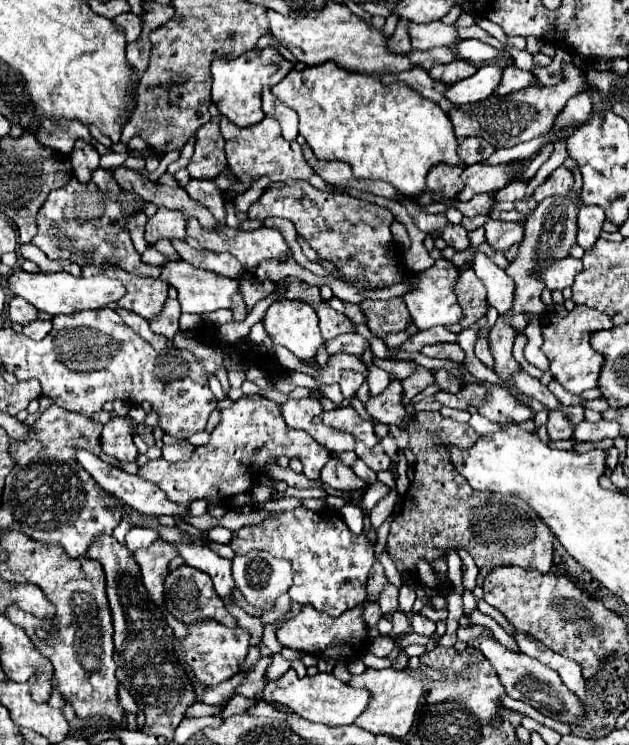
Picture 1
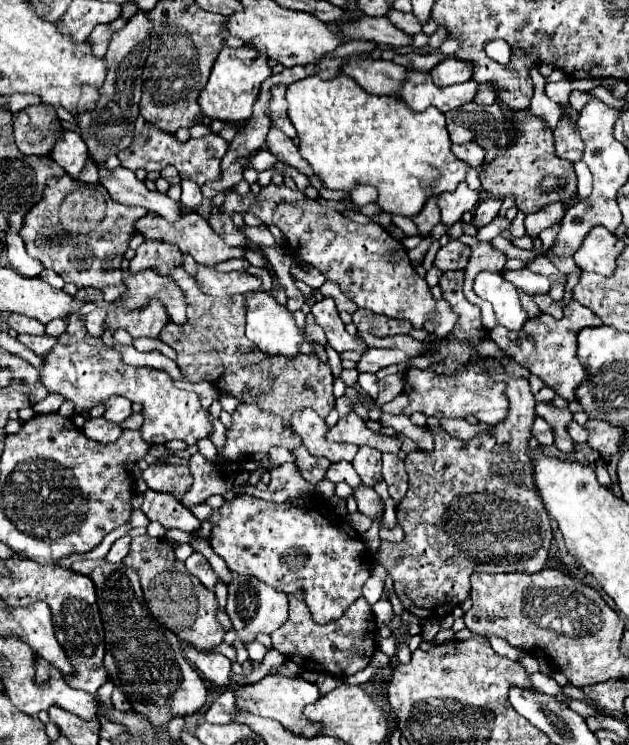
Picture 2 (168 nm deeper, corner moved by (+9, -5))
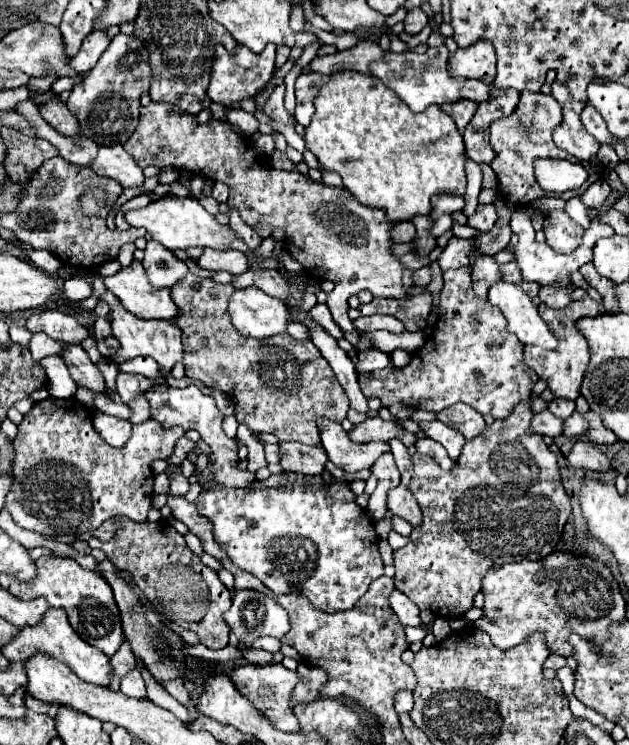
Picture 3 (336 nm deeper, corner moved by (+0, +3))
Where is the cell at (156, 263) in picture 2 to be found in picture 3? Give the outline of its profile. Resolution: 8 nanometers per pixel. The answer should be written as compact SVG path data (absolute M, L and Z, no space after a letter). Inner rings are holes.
M153 239L147 241L143 267L149 273L151 285L157 289L175 285L179 279L183 279L187 275L187 269L189 269L185 265L185 261L177 259L171 251L163 249L163 245L155 243Z

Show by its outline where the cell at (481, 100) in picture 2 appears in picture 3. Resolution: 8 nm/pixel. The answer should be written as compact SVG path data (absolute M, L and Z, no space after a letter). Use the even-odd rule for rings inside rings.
M467 79L463 85L463 99L471 99L475 103L483 103L491 99L491 85L483 83L481 79Z

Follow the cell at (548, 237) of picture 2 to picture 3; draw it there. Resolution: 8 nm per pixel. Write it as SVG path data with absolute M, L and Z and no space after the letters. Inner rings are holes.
M453 237L449 241L449 245L443 249L443 253L439 255L439 265L443 271L447 269L459 269L463 265L471 265L469 255L477 251L477 245L471 239L461 239L461 237Z

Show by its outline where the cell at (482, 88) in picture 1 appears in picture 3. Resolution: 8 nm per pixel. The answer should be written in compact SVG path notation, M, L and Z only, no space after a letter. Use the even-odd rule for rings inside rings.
M445 45L429 47L425 53L385 53L385 57L377 63L371 63L371 73L379 77L389 89L393 89L403 103L415 113L425 111L429 105L443 105L443 103L457 103L461 99L461 89L465 79L449 77L445 69Z

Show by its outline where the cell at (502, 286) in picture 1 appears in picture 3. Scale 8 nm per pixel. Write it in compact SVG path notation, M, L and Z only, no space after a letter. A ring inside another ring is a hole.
M499 279L491 285L487 299L491 305L501 309L503 317L507 319L507 329L515 333L521 343L535 343L543 349L557 347L557 339L545 327L537 307L519 285Z

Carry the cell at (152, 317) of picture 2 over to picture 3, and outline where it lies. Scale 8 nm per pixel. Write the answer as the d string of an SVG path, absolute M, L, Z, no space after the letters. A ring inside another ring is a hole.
M105 291L101 297L99 297L99 303L107 303L111 313L111 327L113 327L113 335L119 339L121 347L117 351L117 357L119 359L131 359L131 357L137 357L137 355L149 355L153 357L159 365L161 365L161 371L163 373L169 373L173 369L173 365L177 361L183 359L183 345L181 345L181 331L179 327L175 327L175 323L167 321L167 319L157 319L157 321L143 321L135 315L131 315L129 311L125 311L125 307L115 301L115 295L111 295L111 291Z

